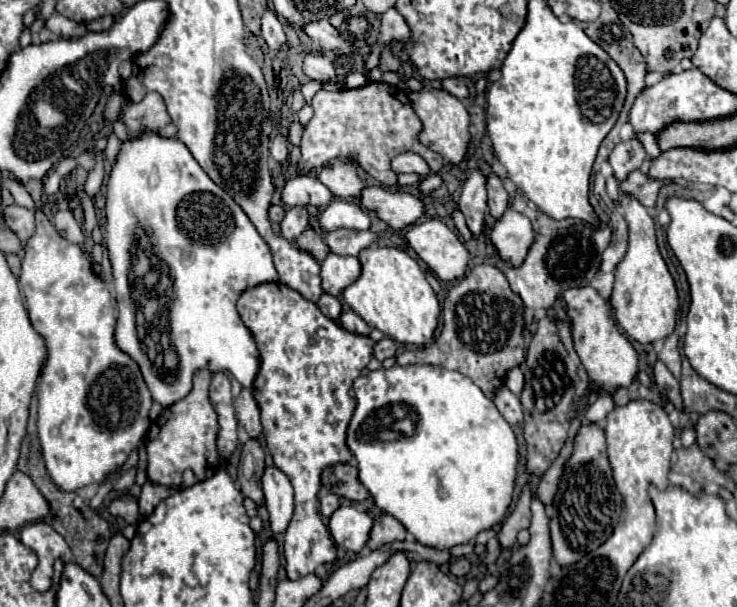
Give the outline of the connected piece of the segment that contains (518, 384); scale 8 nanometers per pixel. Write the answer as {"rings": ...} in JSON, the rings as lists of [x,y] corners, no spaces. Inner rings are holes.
{"rings":[[[518,366],[508,372],[508,376],[506,376],[506,386],[508,386],[516,396],[520,396],[522,386],[524,386],[524,376],[522,376],[522,370],[520,370]]]}

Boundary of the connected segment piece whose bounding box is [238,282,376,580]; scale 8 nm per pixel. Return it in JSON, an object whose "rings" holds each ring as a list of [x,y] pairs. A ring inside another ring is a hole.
{"rings":[[[258,284],[248,288],[238,300],[238,312],[244,324],[254,334],[258,352],[260,352],[260,370],[252,384],[254,398],[262,412],[262,426],[264,426],[264,440],[272,454],[274,466],[282,470],[290,484],[294,486],[294,516],[290,520],[288,530],[284,532],[284,558],[286,558],[286,572],[290,580],[298,580],[306,574],[312,574],[318,566],[332,562],[336,558],[336,548],[330,538],[328,528],[324,526],[320,512],[318,512],[318,492],[322,486],[322,470],[334,466],[338,462],[350,462],[352,452],[346,446],[346,428],[356,408],[356,400],[350,396],[352,382],[360,376],[366,364],[372,358],[374,340],[368,336],[352,334],[344,330],[334,320],[326,318],[320,308],[302,298],[296,290],[280,284]]]}

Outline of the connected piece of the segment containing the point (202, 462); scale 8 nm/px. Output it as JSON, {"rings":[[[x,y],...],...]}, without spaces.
{"rings":[[[198,370],[194,374],[192,392],[166,408],[150,426],[146,436],[146,452],[148,452],[148,480],[152,484],[168,486],[168,488],[188,488],[216,474],[220,468],[220,456],[216,450],[218,436],[218,416],[208,398],[212,372]]]}

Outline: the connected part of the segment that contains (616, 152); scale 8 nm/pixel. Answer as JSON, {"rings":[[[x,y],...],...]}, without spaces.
{"rings":[[[636,138],[616,144],[614,150],[608,156],[608,162],[614,170],[614,178],[618,182],[622,182],[622,180],[626,180],[626,176],[632,170],[640,170],[640,164],[642,164],[644,156],[646,156],[646,152],[644,152],[642,144]]]}

